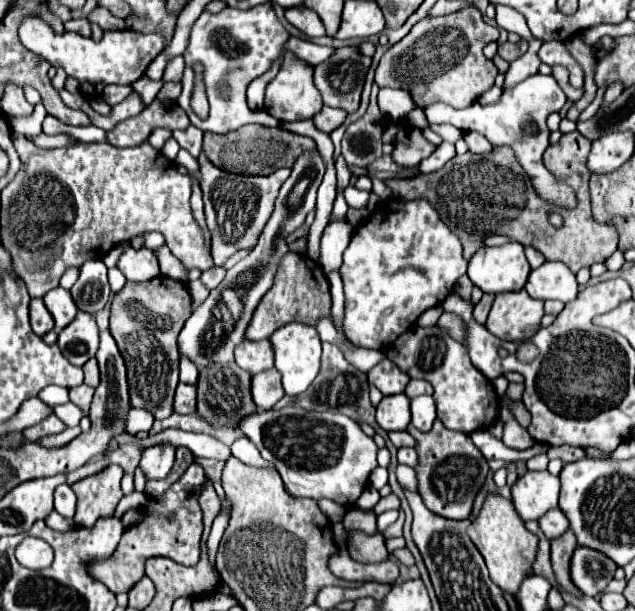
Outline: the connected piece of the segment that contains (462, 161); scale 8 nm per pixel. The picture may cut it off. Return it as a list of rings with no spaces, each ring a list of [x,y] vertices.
[[[570,132],[570,134],[562,134],[562,138],[558,140],[558,144],[550,144],[548,150],[544,152],[544,164],[548,170],[556,170],[554,174],[558,176],[558,180],[568,180],[568,184],[578,192],[578,206],[574,210],[562,210],[560,216],[564,218],[564,224],[560,228],[554,228],[548,222],[548,214],[552,210],[556,210],[556,206],[544,202],[542,198],[536,196],[530,180],[524,180],[522,168],[512,152],[512,148],[504,146],[504,150],[494,148],[488,154],[462,154],[462,156],[454,156],[450,162],[446,162],[446,166],[442,170],[430,172],[430,174],[418,174],[414,178],[392,178],[386,184],[392,188],[392,194],[400,200],[416,200],[416,198],[426,198],[428,202],[432,202],[440,214],[440,218],[450,226],[450,230],[462,240],[464,246],[464,256],[470,260],[472,254],[482,248],[484,238],[492,236],[492,234],[502,234],[508,236],[514,242],[520,242],[522,246],[532,246],[534,250],[542,252],[546,256],[546,260],[558,260],[564,262],[574,274],[584,268],[584,266],[592,266],[594,262],[604,262],[606,258],[610,258],[616,248],[618,248],[618,232],[616,228],[610,224],[600,224],[592,218],[590,212],[590,190],[588,190],[588,180],[590,174],[586,170],[586,158],[590,152],[590,142],[580,134],[580,132]]]

